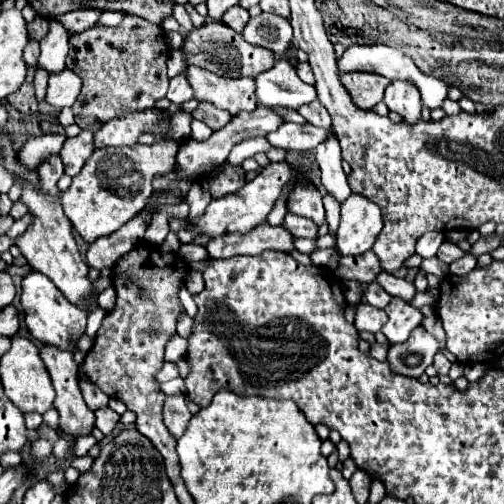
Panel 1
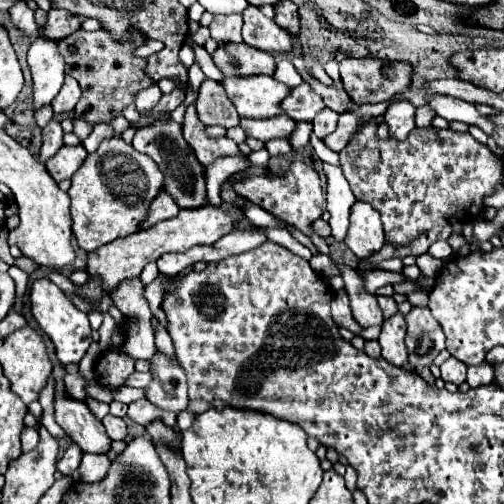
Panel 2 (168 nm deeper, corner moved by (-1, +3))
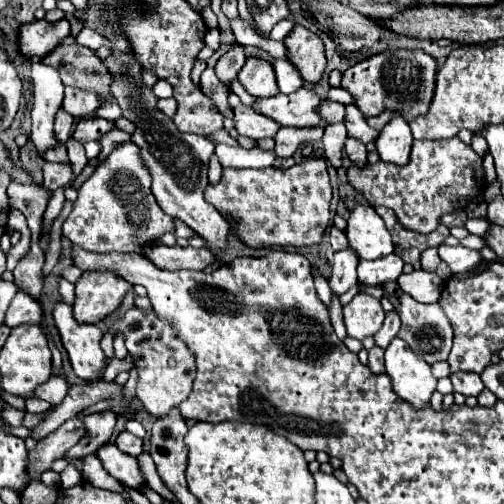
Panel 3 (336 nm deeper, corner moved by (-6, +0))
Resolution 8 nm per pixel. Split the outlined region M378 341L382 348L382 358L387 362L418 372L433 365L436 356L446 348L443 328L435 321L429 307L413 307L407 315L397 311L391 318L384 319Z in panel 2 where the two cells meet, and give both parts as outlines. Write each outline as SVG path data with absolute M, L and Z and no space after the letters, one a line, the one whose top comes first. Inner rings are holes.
M413 307L405 315L407 334L405 347L408 351L408 364L414 371L433 365L433 361L446 348L446 336L429 307Z
M397 311L391 318L384 319L378 341L382 348L382 358L391 362L391 365L413 370L408 364L408 351L404 343L406 334L405 315Z

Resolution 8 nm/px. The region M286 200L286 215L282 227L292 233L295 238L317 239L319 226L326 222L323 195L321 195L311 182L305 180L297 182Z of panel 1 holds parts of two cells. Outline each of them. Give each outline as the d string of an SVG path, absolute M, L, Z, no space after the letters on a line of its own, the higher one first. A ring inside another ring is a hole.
M297 182L291 190L285 205L287 212L307 217L319 226L326 222L323 195L311 182Z
M286 212L282 227L292 233L295 238L317 239L319 236L319 225L307 217L299 217L293 213Z

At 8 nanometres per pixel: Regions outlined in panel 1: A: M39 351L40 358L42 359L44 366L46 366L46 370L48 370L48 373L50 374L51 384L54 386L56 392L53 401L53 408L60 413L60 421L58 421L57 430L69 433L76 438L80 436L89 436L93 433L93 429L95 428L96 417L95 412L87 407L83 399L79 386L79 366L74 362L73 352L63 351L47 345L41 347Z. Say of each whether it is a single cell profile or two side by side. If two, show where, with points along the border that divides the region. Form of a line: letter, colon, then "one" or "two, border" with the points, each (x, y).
A: one

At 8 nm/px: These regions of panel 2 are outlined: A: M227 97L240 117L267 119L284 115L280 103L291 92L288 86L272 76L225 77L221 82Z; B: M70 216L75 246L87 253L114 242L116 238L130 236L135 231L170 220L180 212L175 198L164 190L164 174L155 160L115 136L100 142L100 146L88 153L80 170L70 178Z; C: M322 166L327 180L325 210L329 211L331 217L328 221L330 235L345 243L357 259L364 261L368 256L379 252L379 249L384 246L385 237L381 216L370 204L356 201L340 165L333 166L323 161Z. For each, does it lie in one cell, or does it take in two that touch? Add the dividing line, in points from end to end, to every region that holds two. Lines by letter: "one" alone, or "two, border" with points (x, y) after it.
A: one
B: two, border (163, 187), (150, 202), (146, 214), (138, 226), (138, 230)
C: two, border (355, 200), (350, 206), (349, 222), (342, 241)

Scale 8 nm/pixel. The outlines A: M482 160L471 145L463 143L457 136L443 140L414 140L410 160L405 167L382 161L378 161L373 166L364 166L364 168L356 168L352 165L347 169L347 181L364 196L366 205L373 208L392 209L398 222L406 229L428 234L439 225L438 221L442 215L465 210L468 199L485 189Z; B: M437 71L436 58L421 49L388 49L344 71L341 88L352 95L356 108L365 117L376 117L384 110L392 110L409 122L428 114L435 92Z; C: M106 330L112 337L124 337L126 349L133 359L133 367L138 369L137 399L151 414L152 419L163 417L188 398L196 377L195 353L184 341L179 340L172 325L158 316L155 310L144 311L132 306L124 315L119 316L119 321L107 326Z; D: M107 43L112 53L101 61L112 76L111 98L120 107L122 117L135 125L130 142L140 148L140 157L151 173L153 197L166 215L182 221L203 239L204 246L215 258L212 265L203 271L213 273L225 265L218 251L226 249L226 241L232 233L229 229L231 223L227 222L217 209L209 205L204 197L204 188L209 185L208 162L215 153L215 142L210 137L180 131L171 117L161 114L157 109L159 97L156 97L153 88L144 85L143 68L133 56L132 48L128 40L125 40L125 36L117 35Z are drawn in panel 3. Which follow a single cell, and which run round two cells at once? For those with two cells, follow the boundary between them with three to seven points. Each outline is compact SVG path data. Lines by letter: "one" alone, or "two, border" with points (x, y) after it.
A: one
B: one
C: one
D: one

